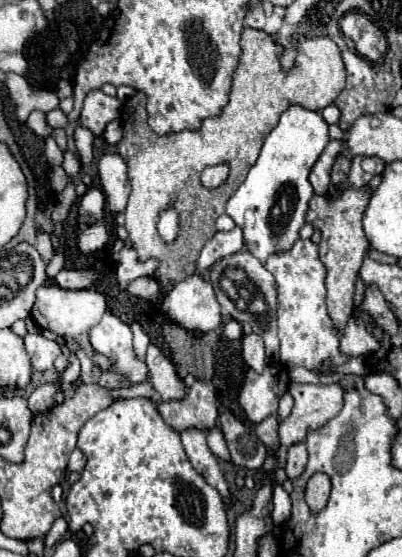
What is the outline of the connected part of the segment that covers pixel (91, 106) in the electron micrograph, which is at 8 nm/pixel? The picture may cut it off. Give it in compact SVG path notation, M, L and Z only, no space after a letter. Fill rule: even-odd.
M100 89L90 91L84 99L84 107L80 113L80 125L90 129L94 133L94 147L100 149L106 145L104 141L104 129L106 125L120 115L120 99L118 97L108 97Z

